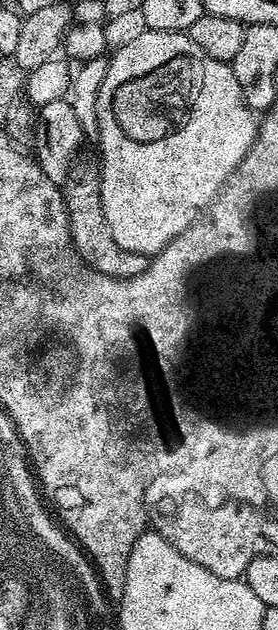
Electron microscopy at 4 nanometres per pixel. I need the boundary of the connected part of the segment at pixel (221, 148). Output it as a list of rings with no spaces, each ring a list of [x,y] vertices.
[[[142,29],[135,39],[130,39],[114,56],[108,59],[107,73],[103,84],[100,85],[98,99],[98,143],[102,146],[102,173],[100,172],[101,197],[104,218],[112,229],[116,245],[124,251],[134,255],[153,257],[159,255],[163,249],[173,244],[174,240],[185,235],[195,226],[198,214],[205,212],[222,194],[227,183],[234,177],[238,166],[244,161],[246,154],[254,148],[254,140],[258,138],[259,120],[255,112],[244,101],[240,81],[236,81],[233,66],[221,63],[208,53],[203,53],[195,43],[190,40],[189,34],[181,31],[152,31]]]

